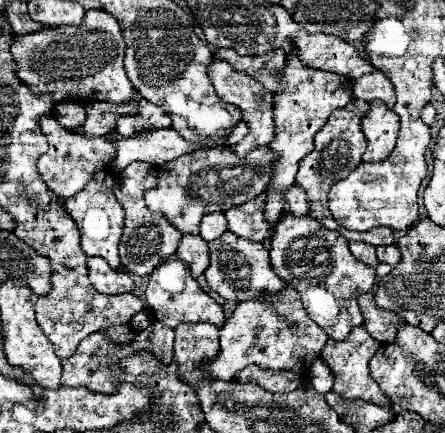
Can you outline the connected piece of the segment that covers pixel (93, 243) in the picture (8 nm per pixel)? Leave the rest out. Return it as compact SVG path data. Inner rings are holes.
M104 170L98 172L88 188L84 188L82 192L78 192L76 196L68 198L64 202L68 214L72 216L72 220L76 222L78 230L80 230L80 240L82 240L82 248L88 256L102 256L112 268L120 268L120 256L118 256L118 242L124 230L124 210L118 204L114 192L114 174L112 170Z

